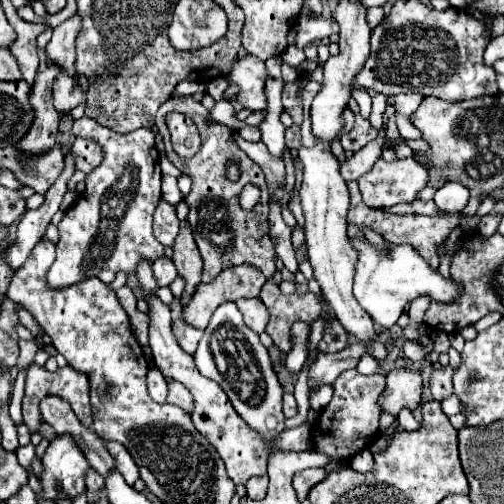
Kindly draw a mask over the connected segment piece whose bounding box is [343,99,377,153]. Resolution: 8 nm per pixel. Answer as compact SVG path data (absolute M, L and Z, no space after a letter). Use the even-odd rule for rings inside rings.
M351 99L349 109L355 113L355 125L353 125L353 129L345 135L345 139L343 139L343 149L355 153L355 151L359 151L361 147L365 147L369 141L373 141L373 139L377 137L377 131L371 127L371 123L369 123L367 119L363 119L363 117L359 115L359 105L357 105L355 99Z

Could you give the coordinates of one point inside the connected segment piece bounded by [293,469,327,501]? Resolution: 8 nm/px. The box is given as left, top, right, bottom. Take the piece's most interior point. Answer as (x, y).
(303, 481)

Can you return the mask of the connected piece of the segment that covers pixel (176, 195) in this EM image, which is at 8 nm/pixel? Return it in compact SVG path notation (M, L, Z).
M163 177L163 199L171 205L177 205L181 201L181 193L177 189L177 179L175 177Z

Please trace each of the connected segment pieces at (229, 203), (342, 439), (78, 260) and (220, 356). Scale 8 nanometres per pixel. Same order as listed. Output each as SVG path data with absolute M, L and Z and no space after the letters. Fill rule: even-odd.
M179 95L179 97L171 97L169 101L165 101L159 107L159 111L157 111L155 125L161 131L161 137L163 137L163 143L165 143L165 153L169 157L169 161L181 173L185 173L185 175L189 175L193 179L191 193L185 197L185 201L187 201L187 205L191 209L189 211L189 225L193 229L197 247L199 247L203 263L205 263L203 283L213 281L223 269L229 269L229 267L235 267L235 265L243 265L243 263L249 263L249 265L261 269L267 279L273 277L273 273L275 273L275 257L277 255L275 255L273 243L269 239L269 219L267 219L267 215L269 215L269 195L267 195L265 177L263 177L261 167L255 161L251 161L245 151L239 149L237 141L233 139L233 131L229 127L225 127L225 125L215 123L211 119L209 109L205 109L193 97ZM171 111L189 115L195 121L195 125L197 125L197 129L201 133L201 139L203 139L201 149L191 159L181 159L171 149L169 131L165 127L165 115L171 113ZM229 159L235 159L235 161L241 163L241 169L243 169L241 181L235 181L235 183L227 181L227 177L225 177L225 165L227 165ZM245 185L255 185L261 191L261 199L259 199L259 203L251 211L245 211L239 205L239 195L241 195L241 191L243 191ZM215 241L223 243L223 247L217 245Z
M357 369L343 371L335 383L333 383L333 399L331 403L321 411L319 421L313 425L313 443L319 453L325 453L333 457L333 463L329 463L325 469L341 469L341 463L347 463L353 455L367 449L379 431L379 395L385 389L385 375L361 375Z
M83 117L73 123L73 135L99 143L103 161L85 177L85 193L57 225L61 239L57 243L57 259L47 273L51 287L75 285L99 275L103 269L135 273L141 261L153 263L165 253L163 245L153 237L153 211L161 201L161 169L151 129L135 129L121 135Z
M223 303L221 307L217 307L211 323L205 329L203 339L199 341L195 363L203 377L219 383L219 387L233 403L233 409L253 431L257 431L265 441L277 439L277 435L285 429L281 407L283 385L273 371L269 351L261 345L259 335L255 335L245 325L243 315L237 311L235 303Z

